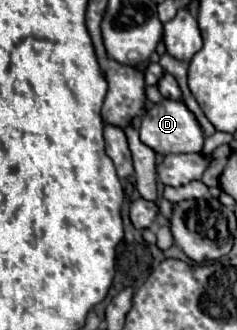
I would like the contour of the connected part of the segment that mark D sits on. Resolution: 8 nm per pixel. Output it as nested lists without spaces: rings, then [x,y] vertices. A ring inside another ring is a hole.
[[[163,98],[159,104],[153,104],[143,114],[141,126],[139,126],[141,142],[151,146],[157,154],[181,154],[181,152],[201,152],[203,148],[203,128],[199,126],[195,114],[185,106],[183,100],[171,100]]]

